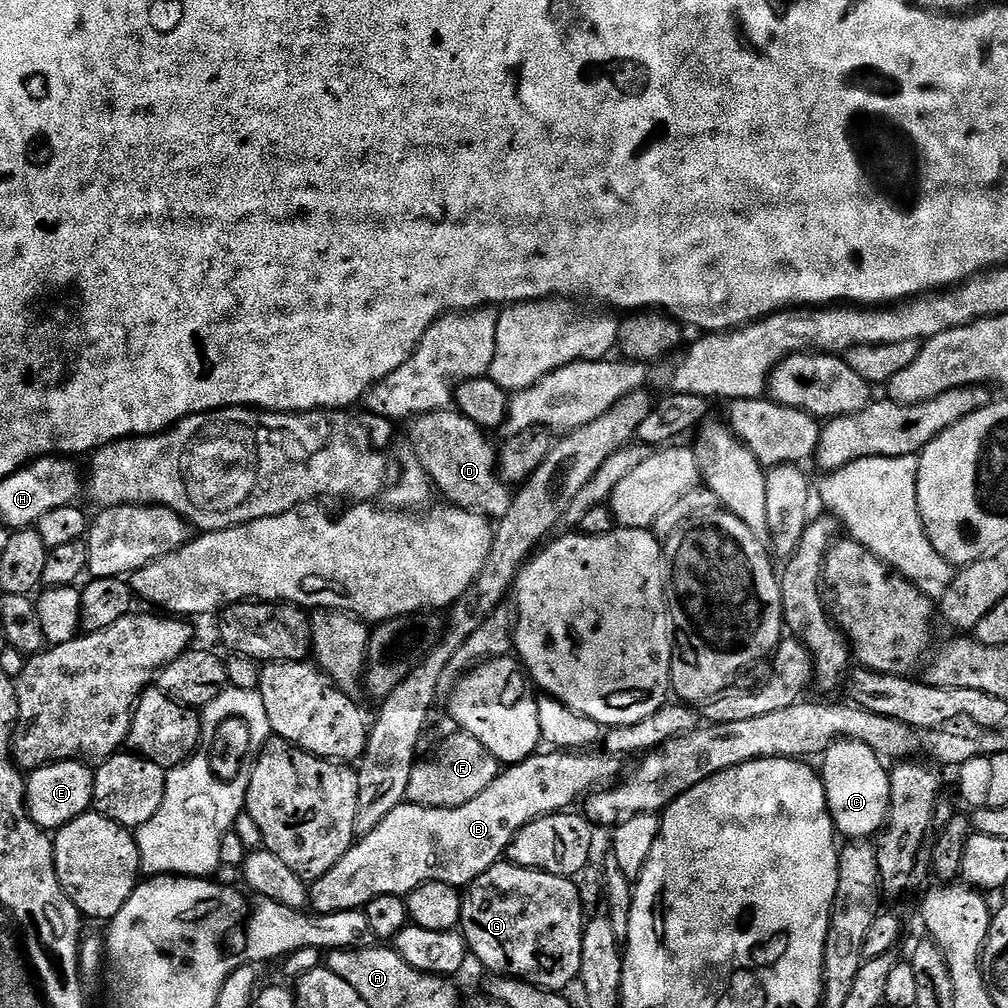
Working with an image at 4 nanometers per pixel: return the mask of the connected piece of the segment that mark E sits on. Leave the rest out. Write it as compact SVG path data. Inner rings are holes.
M54 760L43 764L41 768L31 769L24 781L24 804L38 827L45 830L59 830L74 818L86 814L92 808L94 798L95 771L85 761Z

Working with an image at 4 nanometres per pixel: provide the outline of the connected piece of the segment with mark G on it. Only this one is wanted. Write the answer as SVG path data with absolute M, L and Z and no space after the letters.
M511 862L490 866L463 893L459 931L464 937L467 951L480 959L480 964L492 974L519 976L547 992L563 993L564 988L577 983L582 966L582 934L586 923L584 900L575 879L523 868Z

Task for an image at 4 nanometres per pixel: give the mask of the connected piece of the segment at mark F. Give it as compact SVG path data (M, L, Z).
M459 730L453 733L437 746L436 753L429 760L417 759L410 774L407 803L427 808L466 806L466 802L478 798L478 794L482 794L482 790L500 776L500 761L490 754L490 750L486 750L486 746L482 746L482 742L478 742L478 738Z

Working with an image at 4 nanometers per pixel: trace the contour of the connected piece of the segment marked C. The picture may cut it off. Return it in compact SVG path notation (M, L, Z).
M838 740L824 753L822 763L828 812L837 833L841 837L848 836L844 838L849 841L875 837L887 822L890 810L890 772L885 761L862 742Z

